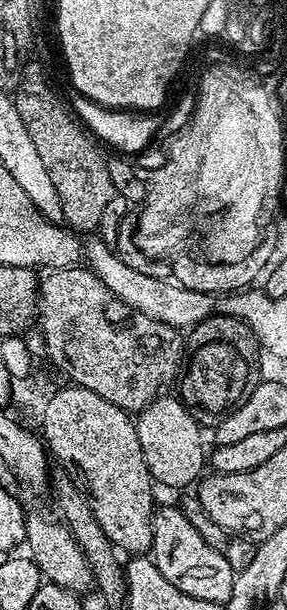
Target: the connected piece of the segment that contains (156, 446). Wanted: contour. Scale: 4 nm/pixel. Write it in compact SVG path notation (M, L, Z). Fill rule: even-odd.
M159 396L146 409L140 410L135 421L139 447L143 447L143 459L147 459L147 467L158 486L192 486L202 476L201 468L206 468L207 448L201 442L198 418L193 416L184 400L177 398L176 401L169 396Z

